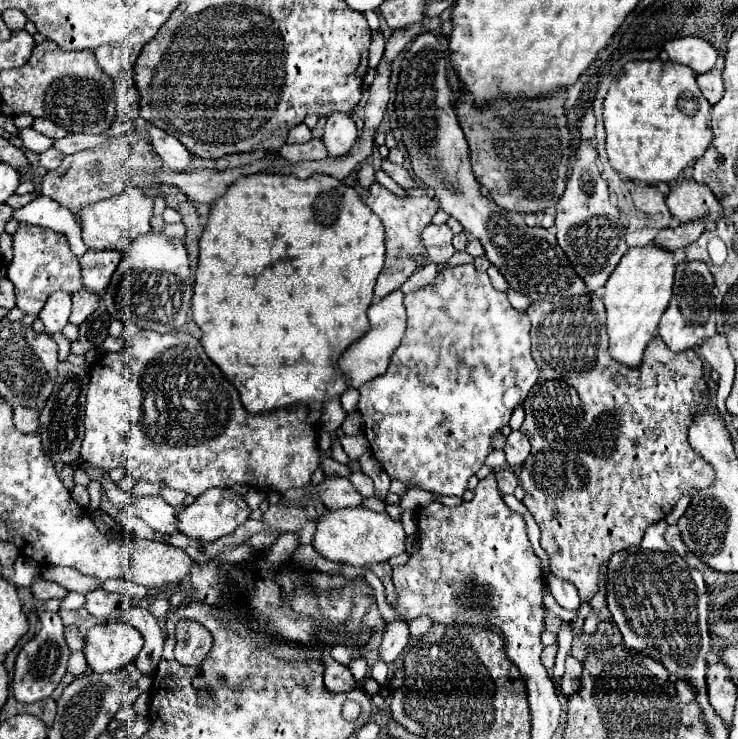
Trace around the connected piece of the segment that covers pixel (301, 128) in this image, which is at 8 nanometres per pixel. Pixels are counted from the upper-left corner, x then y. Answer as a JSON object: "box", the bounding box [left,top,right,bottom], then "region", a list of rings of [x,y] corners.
{"box":[286,123,310,143],"region":[[[304,123],[296,125],[296,129],[292,129],[286,139],[286,143],[306,143],[306,141],[310,141],[310,129]]]}

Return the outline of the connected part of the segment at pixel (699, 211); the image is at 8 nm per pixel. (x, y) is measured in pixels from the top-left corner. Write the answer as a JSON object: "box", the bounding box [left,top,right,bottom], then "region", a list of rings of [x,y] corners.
{"box":[666,179,720,223],"region":[[[680,179],[686,183],[674,183],[670,187],[670,193],[666,195],[666,205],[674,217],[678,217],[682,223],[706,217],[716,219],[720,213],[720,203],[716,201],[714,193],[708,189],[708,185],[698,183],[694,179]]]}

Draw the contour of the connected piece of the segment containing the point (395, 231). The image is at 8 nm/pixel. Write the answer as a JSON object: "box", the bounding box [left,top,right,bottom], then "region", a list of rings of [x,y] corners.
{"box":[366,183,438,299],"region":[[[380,183],[370,185],[368,189],[368,199],[366,205],[370,209],[374,209],[374,213],[382,219],[384,227],[386,227],[386,261],[384,261],[384,269],[376,281],[376,289],[374,289],[374,297],[382,299],[388,293],[392,293],[394,289],[400,289],[400,285],[414,273],[418,271],[422,265],[420,261],[424,261],[424,249],[420,249],[420,231],[432,221],[434,213],[438,211],[438,201],[430,195],[424,197],[398,197],[392,191],[388,191],[386,187],[382,187]]]}

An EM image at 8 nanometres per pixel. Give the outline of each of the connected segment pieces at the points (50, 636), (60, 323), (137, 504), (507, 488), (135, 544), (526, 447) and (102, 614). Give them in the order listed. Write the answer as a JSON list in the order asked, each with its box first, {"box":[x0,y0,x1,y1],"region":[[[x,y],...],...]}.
[{"box":[12,611,70,703],"region":[[[42,611],[40,623],[42,623],[42,629],[38,631],[38,635],[34,635],[34,639],[30,639],[22,647],[22,651],[18,653],[18,659],[16,659],[16,673],[14,673],[12,687],[14,687],[14,697],[22,703],[34,703],[34,701],[50,697],[52,691],[58,687],[62,675],[66,673],[66,665],[68,665],[68,657],[70,657],[70,649],[64,639],[64,625],[62,625],[62,619],[58,617],[58,613]]]},{"box":[38,291,70,335],"region":[[[56,291],[54,295],[50,295],[38,317],[46,325],[48,335],[62,331],[70,317],[70,293]]]},{"box":[130,495,176,533],"region":[[[130,495],[130,509],[154,531],[174,533],[176,531],[176,513],[160,495],[152,497],[134,497]]]},{"box":[496,469,518,493],"region":[[[500,469],[500,471],[496,471],[496,479],[498,479],[498,489],[500,489],[500,493],[514,493],[514,489],[516,489],[516,485],[518,485],[518,479],[516,479],[516,475],[510,471],[510,469]]]},{"box":[128,539,194,587],"region":[[[130,539],[128,543],[128,551],[132,555],[134,565],[128,577],[144,587],[180,583],[194,565],[186,551],[174,545],[146,539]]]},{"box":[504,431,530,465],"region":[[[512,431],[506,439],[504,453],[506,453],[508,465],[522,465],[530,455],[530,441],[522,431]]]},{"box":[86,589,134,621],"region":[[[102,589],[90,591],[86,595],[86,609],[88,609],[88,613],[94,615],[94,617],[100,617],[104,621],[118,619],[132,605],[134,603],[128,601],[126,597],[116,595],[116,593],[108,593],[108,591],[102,591]]]}]

